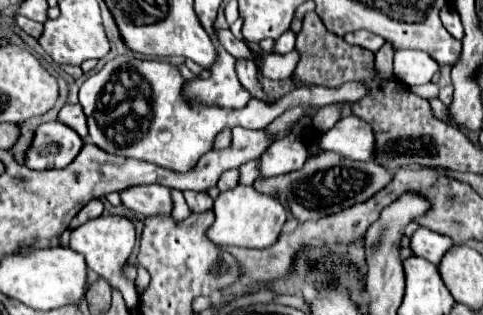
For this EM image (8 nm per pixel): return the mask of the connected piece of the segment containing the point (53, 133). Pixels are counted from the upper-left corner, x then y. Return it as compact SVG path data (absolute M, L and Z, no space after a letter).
M45 122L37 128L33 146L27 152L29 168L67 168L83 148L83 138L63 122Z

